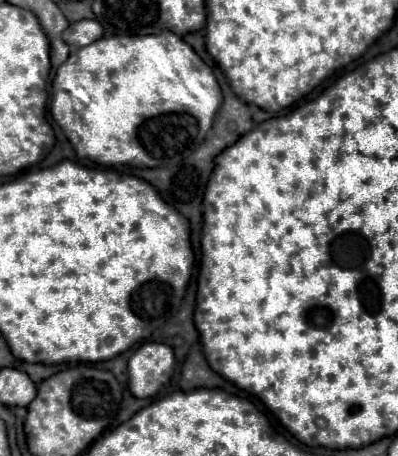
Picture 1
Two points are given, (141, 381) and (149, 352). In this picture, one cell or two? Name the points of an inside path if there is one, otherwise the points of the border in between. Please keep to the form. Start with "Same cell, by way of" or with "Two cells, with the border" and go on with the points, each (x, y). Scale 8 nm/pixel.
Same cell, by way of (137, 362)

